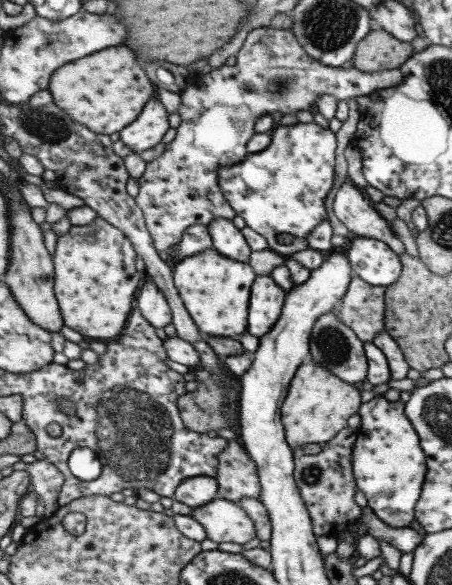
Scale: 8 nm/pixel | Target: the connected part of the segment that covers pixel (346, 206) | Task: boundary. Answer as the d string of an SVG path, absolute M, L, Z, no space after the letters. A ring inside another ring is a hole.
M344 182L335 192L332 211L347 228L349 237L374 238L384 242L397 255L405 252L390 224L374 210L365 193L350 182Z

